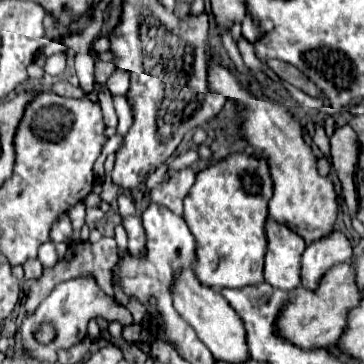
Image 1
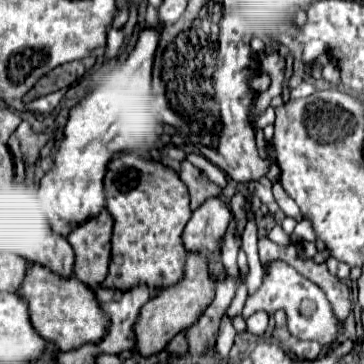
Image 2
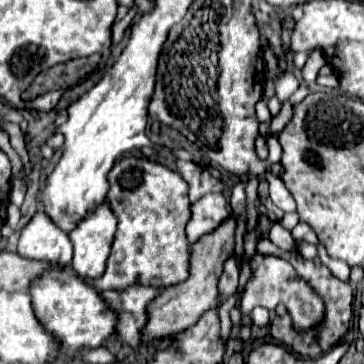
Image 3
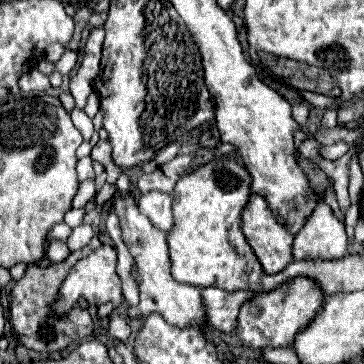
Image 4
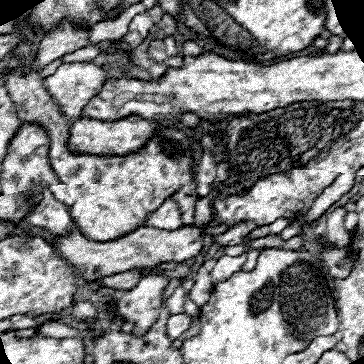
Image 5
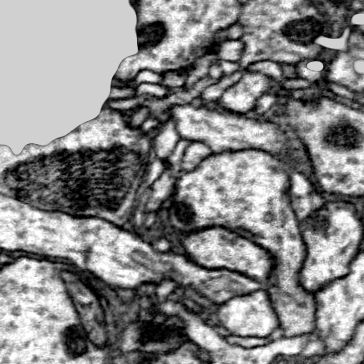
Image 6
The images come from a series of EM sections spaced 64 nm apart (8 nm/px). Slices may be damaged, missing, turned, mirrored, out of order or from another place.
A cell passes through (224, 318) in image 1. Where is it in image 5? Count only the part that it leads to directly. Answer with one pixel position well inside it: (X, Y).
(145, 247)

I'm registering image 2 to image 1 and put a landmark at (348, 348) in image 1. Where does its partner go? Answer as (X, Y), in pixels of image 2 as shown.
(24, 346)

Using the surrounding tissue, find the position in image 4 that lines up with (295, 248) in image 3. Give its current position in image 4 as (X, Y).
(68, 248)

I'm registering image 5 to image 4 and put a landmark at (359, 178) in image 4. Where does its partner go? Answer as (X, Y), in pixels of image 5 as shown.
(102, 27)

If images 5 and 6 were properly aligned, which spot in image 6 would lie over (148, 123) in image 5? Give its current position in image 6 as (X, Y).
(197, 252)

